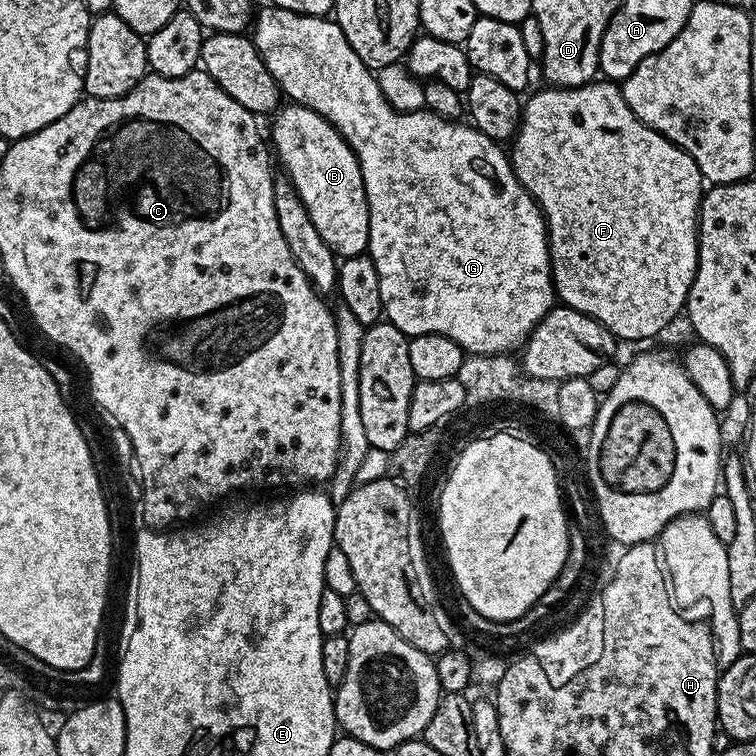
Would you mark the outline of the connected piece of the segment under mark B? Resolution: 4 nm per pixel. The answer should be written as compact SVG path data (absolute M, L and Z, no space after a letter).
M285 103L275 113L270 144L283 171L292 181L310 214L310 222L322 234L322 242L337 257L359 256L368 247L368 203L362 170L354 150L322 114L301 104Z

